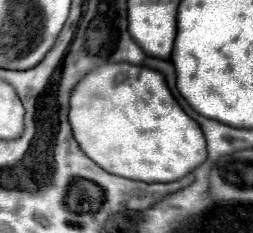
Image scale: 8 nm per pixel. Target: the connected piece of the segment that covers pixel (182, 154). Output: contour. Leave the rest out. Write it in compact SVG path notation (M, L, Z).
M112 62L88 72L72 88L68 120L80 150L116 176L174 182L206 160L200 126L176 102L164 76L148 66Z

